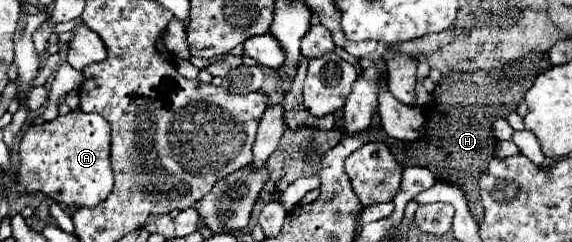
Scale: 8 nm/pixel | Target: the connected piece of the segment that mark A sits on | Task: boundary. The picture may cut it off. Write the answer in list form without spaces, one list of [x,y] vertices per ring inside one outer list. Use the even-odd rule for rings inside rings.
[[[76,110],[76,112],[68,112],[66,116],[58,116],[52,122],[30,124],[18,146],[18,160],[20,160],[20,168],[18,168],[16,190],[20,194],[42,192],[64,206],[92,208],[100,204],[114,186],[114,176],[110,166],[110,126],[100,114],[86,114],[82,110]]]

